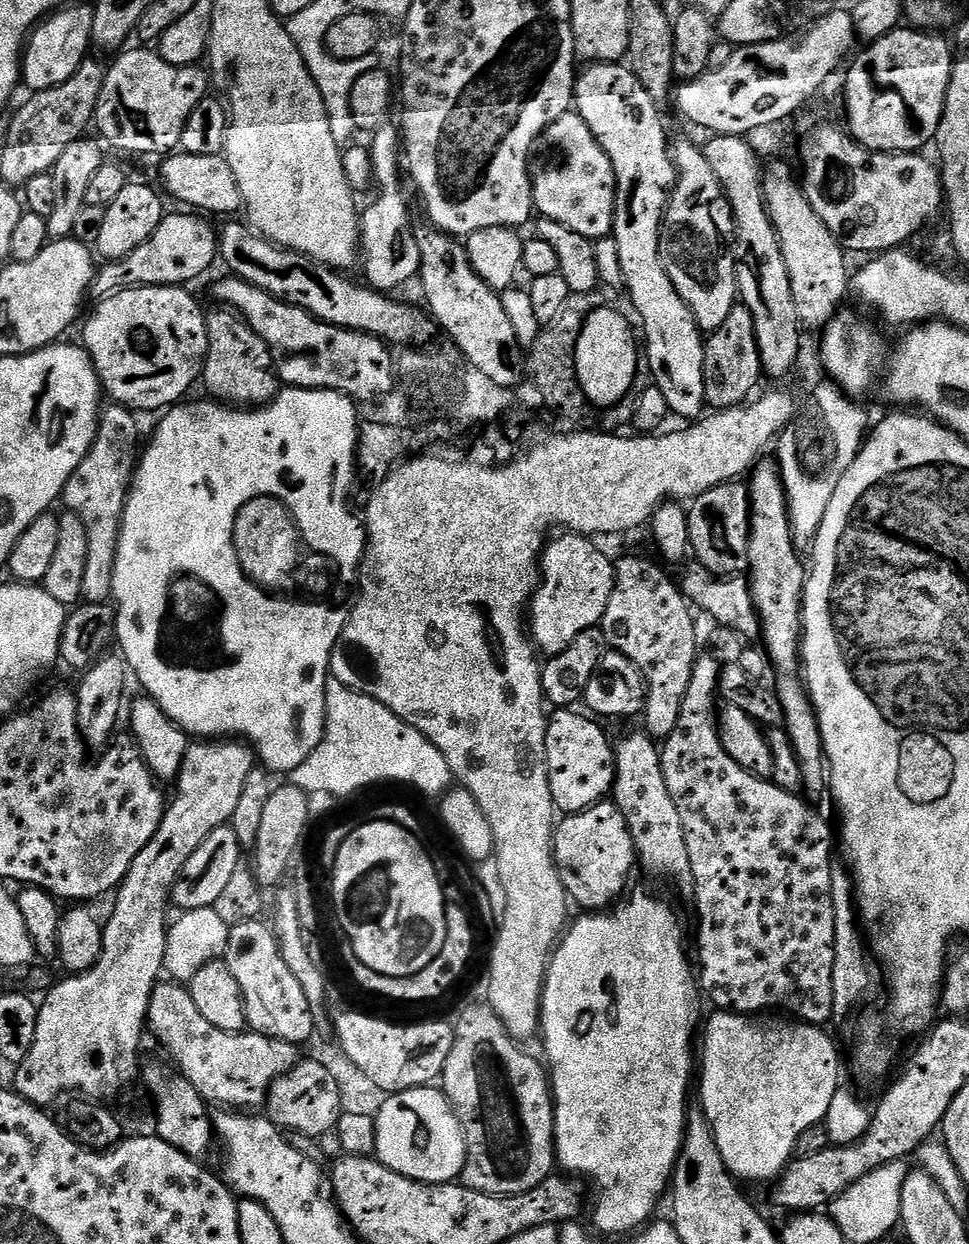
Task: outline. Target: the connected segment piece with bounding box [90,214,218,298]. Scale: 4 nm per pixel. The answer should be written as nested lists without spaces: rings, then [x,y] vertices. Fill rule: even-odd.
[[[165,215],[158,230],[154,230],[154,234],[150,234],[150,238],[146,238],[146,242],[142,242],[142,246],[138,246],[138,250],[126,254],[126,258],[121,260],[109,260],[101,263],[96,273],[96,279],[92,282],[91,295],[96,296],[96,298],[103,298],[112,295],[113,292],[123,292],[126,288],[139,288],[141,286],[145,288],[171,288],[191,285],[191,280],[198,279],[212,263],[217,263],[218,232],[215,227],[212,229],[206,221],[199,220],[199,218],[204,219],[199,215],[188,215],[192,216]]]

